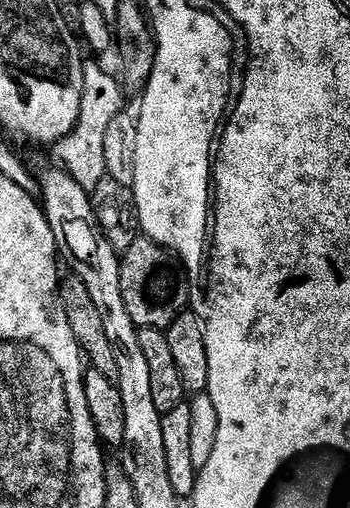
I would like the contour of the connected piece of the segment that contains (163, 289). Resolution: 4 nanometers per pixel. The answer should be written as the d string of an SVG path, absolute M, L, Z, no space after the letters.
M139 235L132 247L120 257L120 291L124 291L124 307L139 329L167 330L179 315L187 312L190 303L190 281L182 262L163 245L157 245L145 235Z

